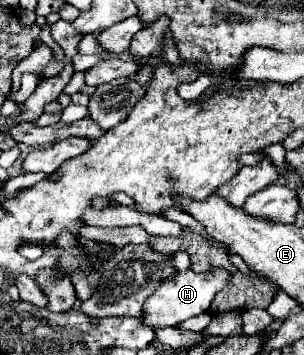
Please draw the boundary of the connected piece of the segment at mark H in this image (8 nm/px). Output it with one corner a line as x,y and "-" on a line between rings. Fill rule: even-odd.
191,269
179,271
173,279
165,281
143,305
143,319
145,325
149,327
167,327
167,325
177,325
189,317
195,317
211,307
213,297
229,285
229,271
227,269
211,269
207,273
195,273

